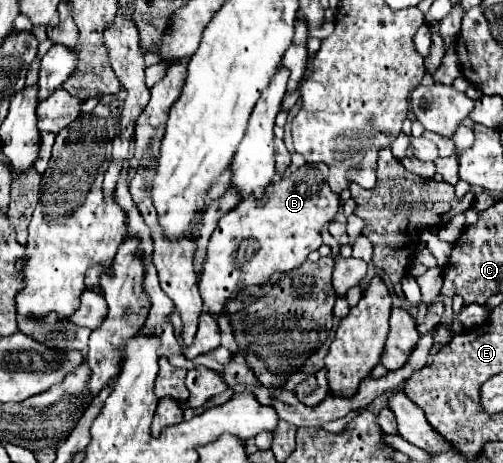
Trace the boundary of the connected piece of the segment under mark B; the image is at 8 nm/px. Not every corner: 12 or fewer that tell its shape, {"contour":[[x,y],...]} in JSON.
{"contour":[[304,163],[214,229],[206,311],[292,271],[340,211],[326,163]]}

